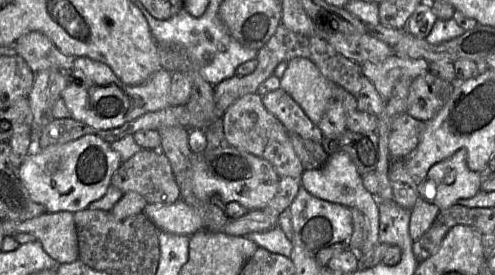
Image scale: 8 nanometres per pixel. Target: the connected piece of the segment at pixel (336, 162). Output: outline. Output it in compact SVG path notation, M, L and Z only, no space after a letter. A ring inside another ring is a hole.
M344 152L329 155L326 163L317 169L305 170L301 176L301 184L313 196L338 203L348 208L357 208L367 220L367 237L358 256L372 251L379 243L379 202L363 185L363 179L351 158Z

